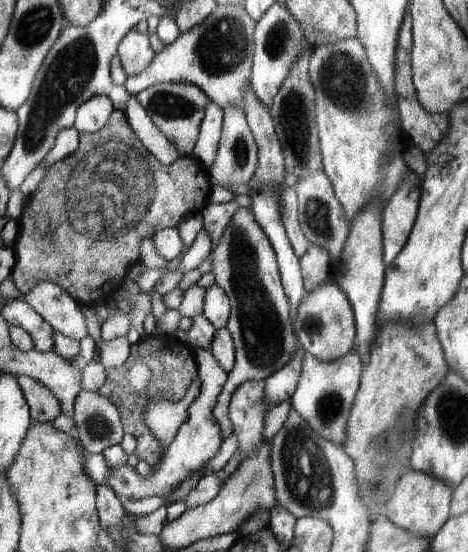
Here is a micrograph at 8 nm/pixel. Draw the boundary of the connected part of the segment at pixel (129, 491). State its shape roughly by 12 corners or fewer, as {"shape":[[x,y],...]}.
{"shape":[[209,349],[190,351],[201,392],[149,478],[128,465],[105,485],[132,501],[163,498],[217,456],[213,408],[228,373]]}

